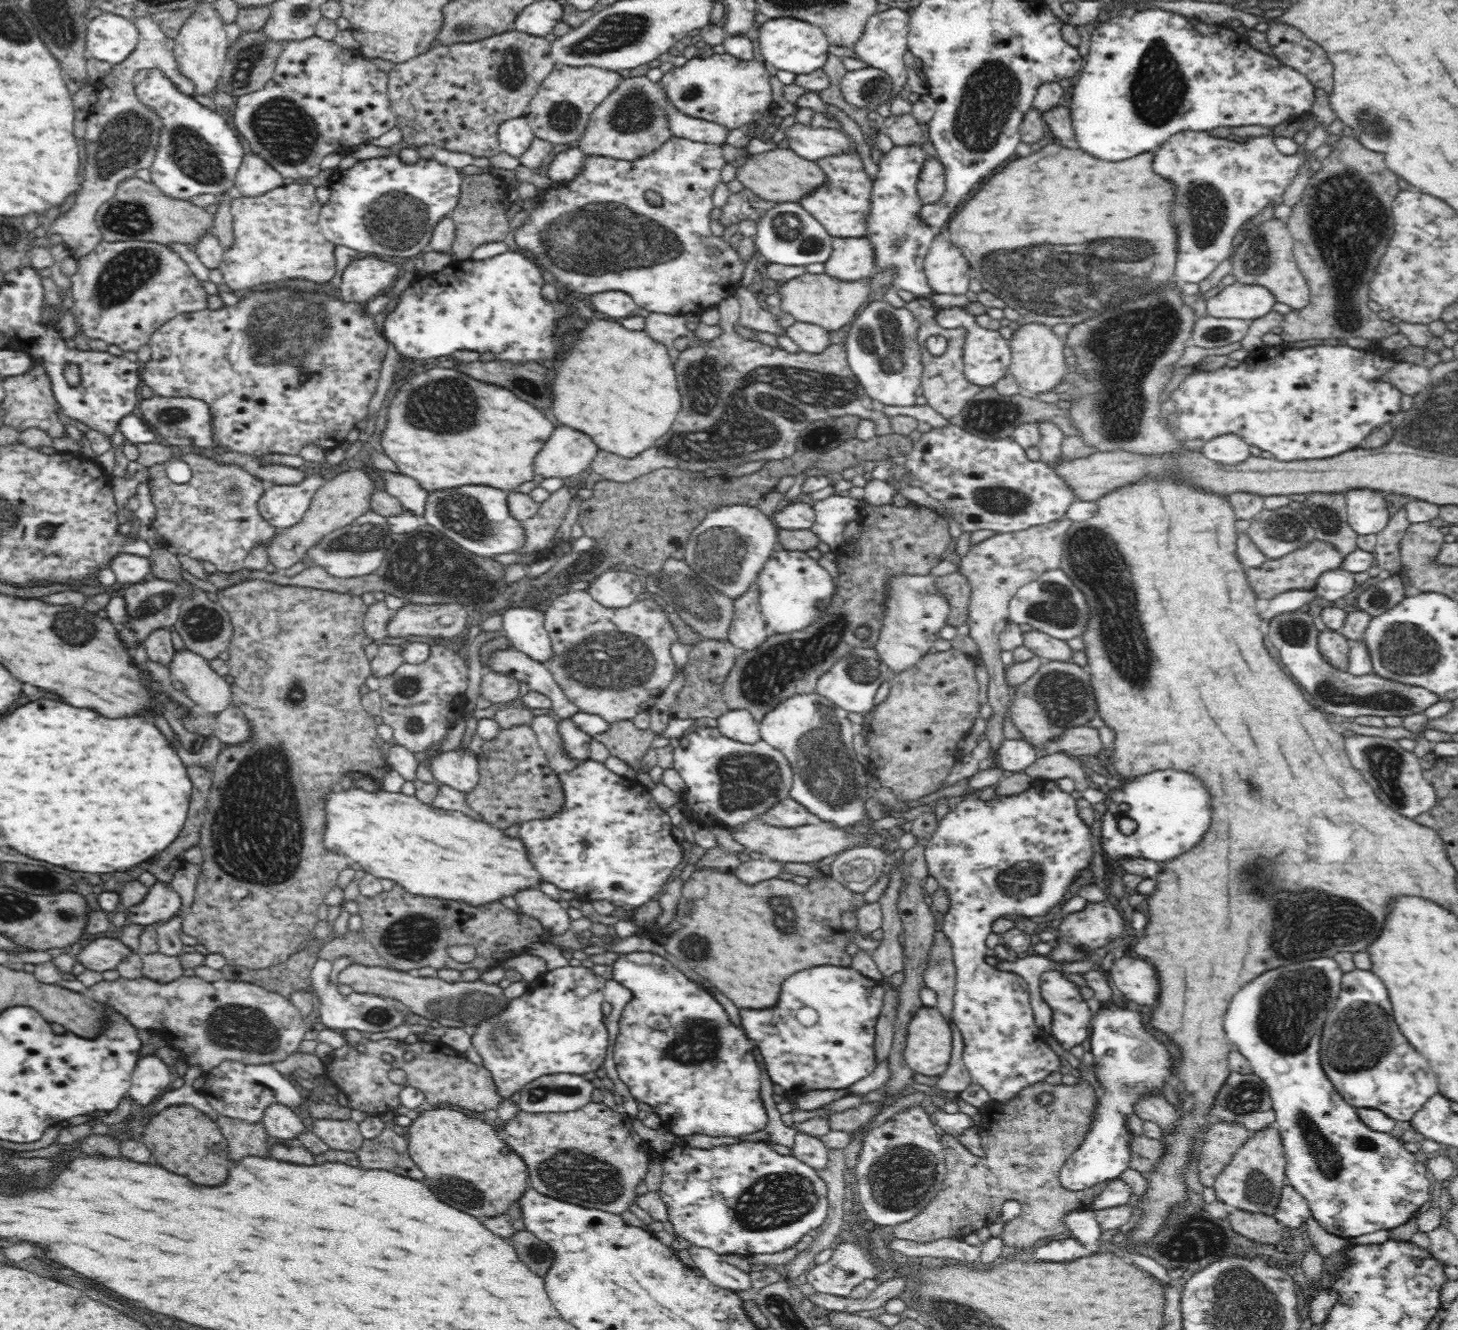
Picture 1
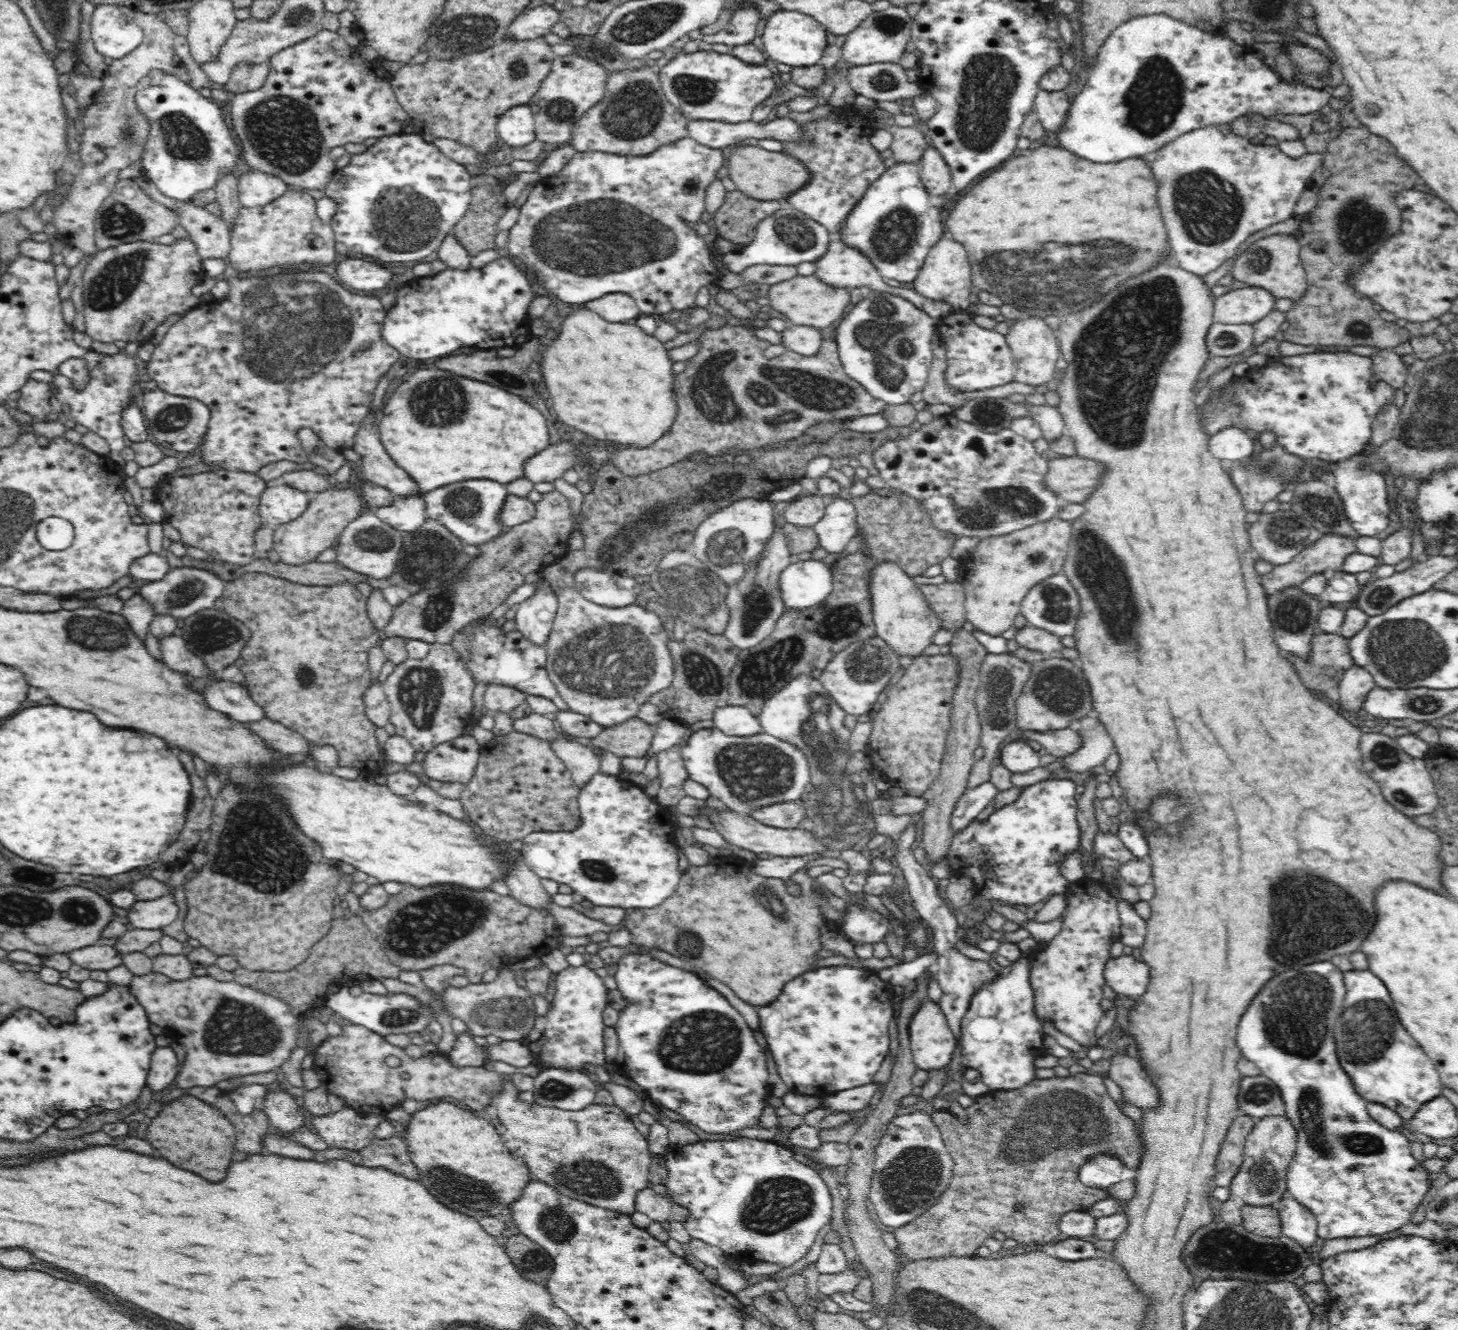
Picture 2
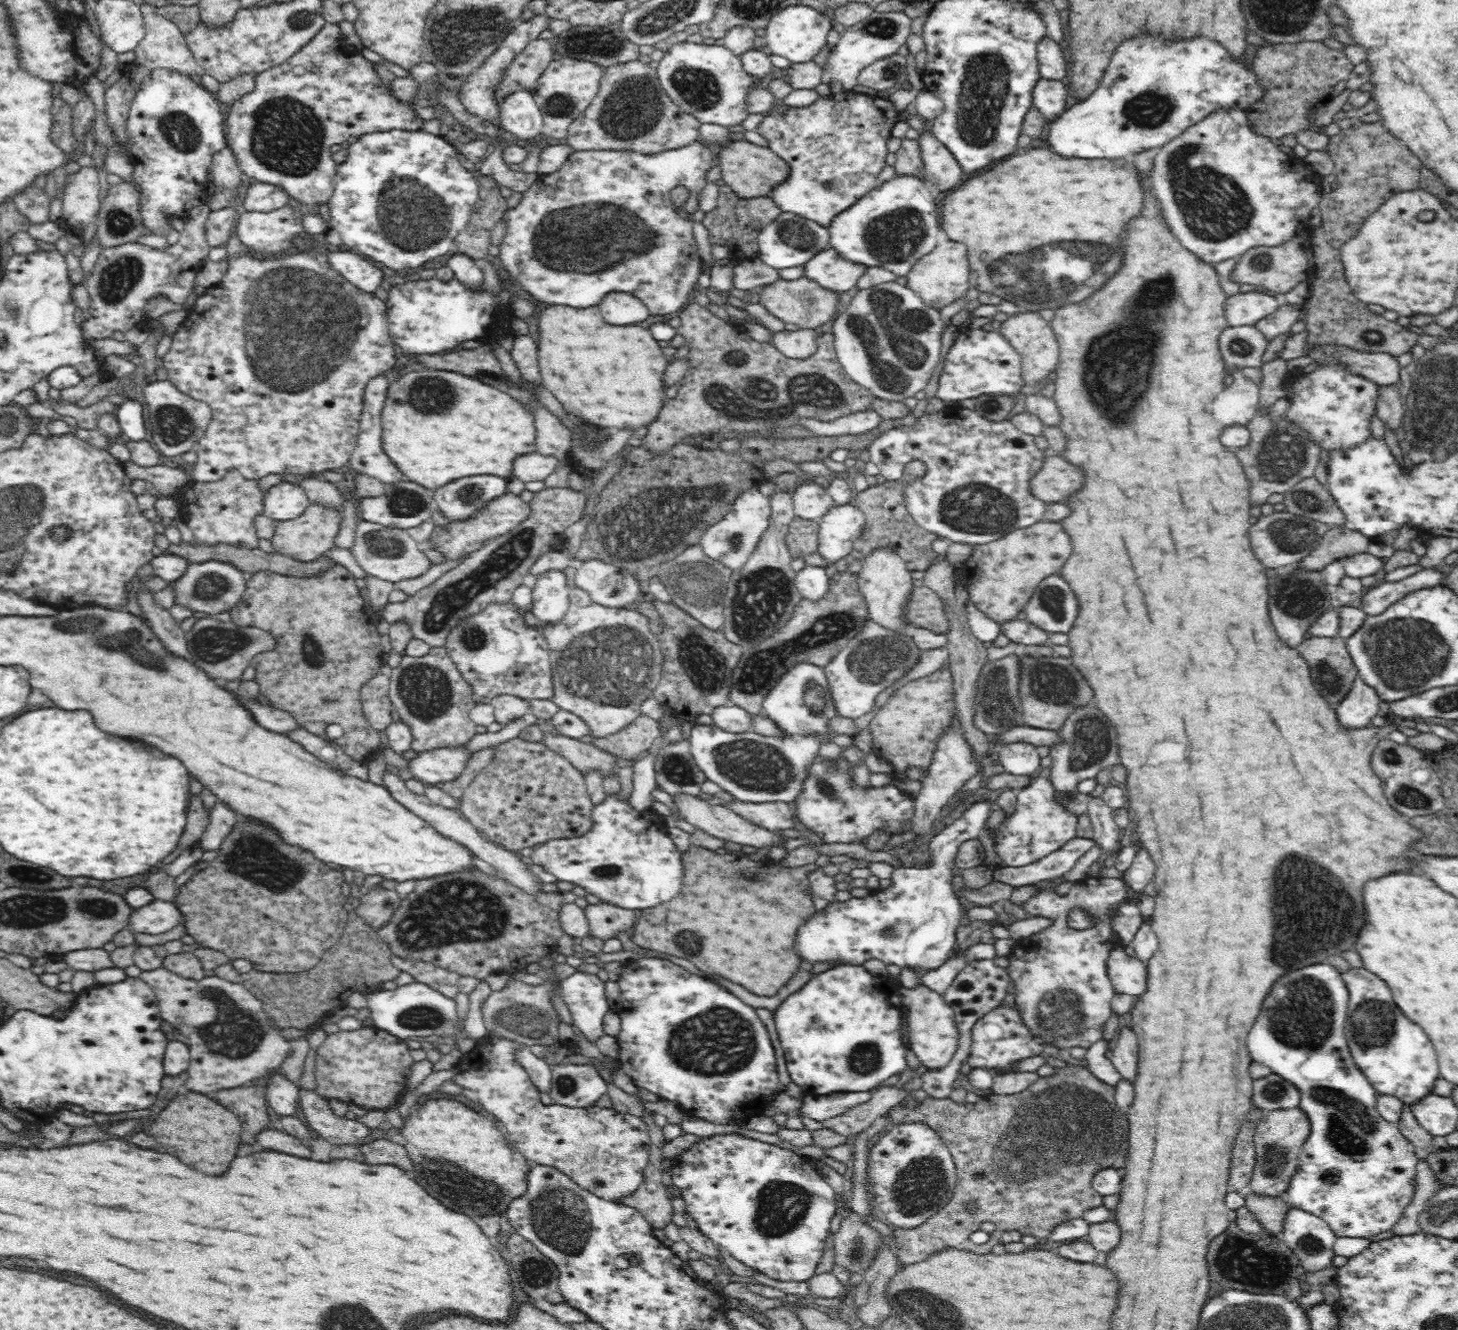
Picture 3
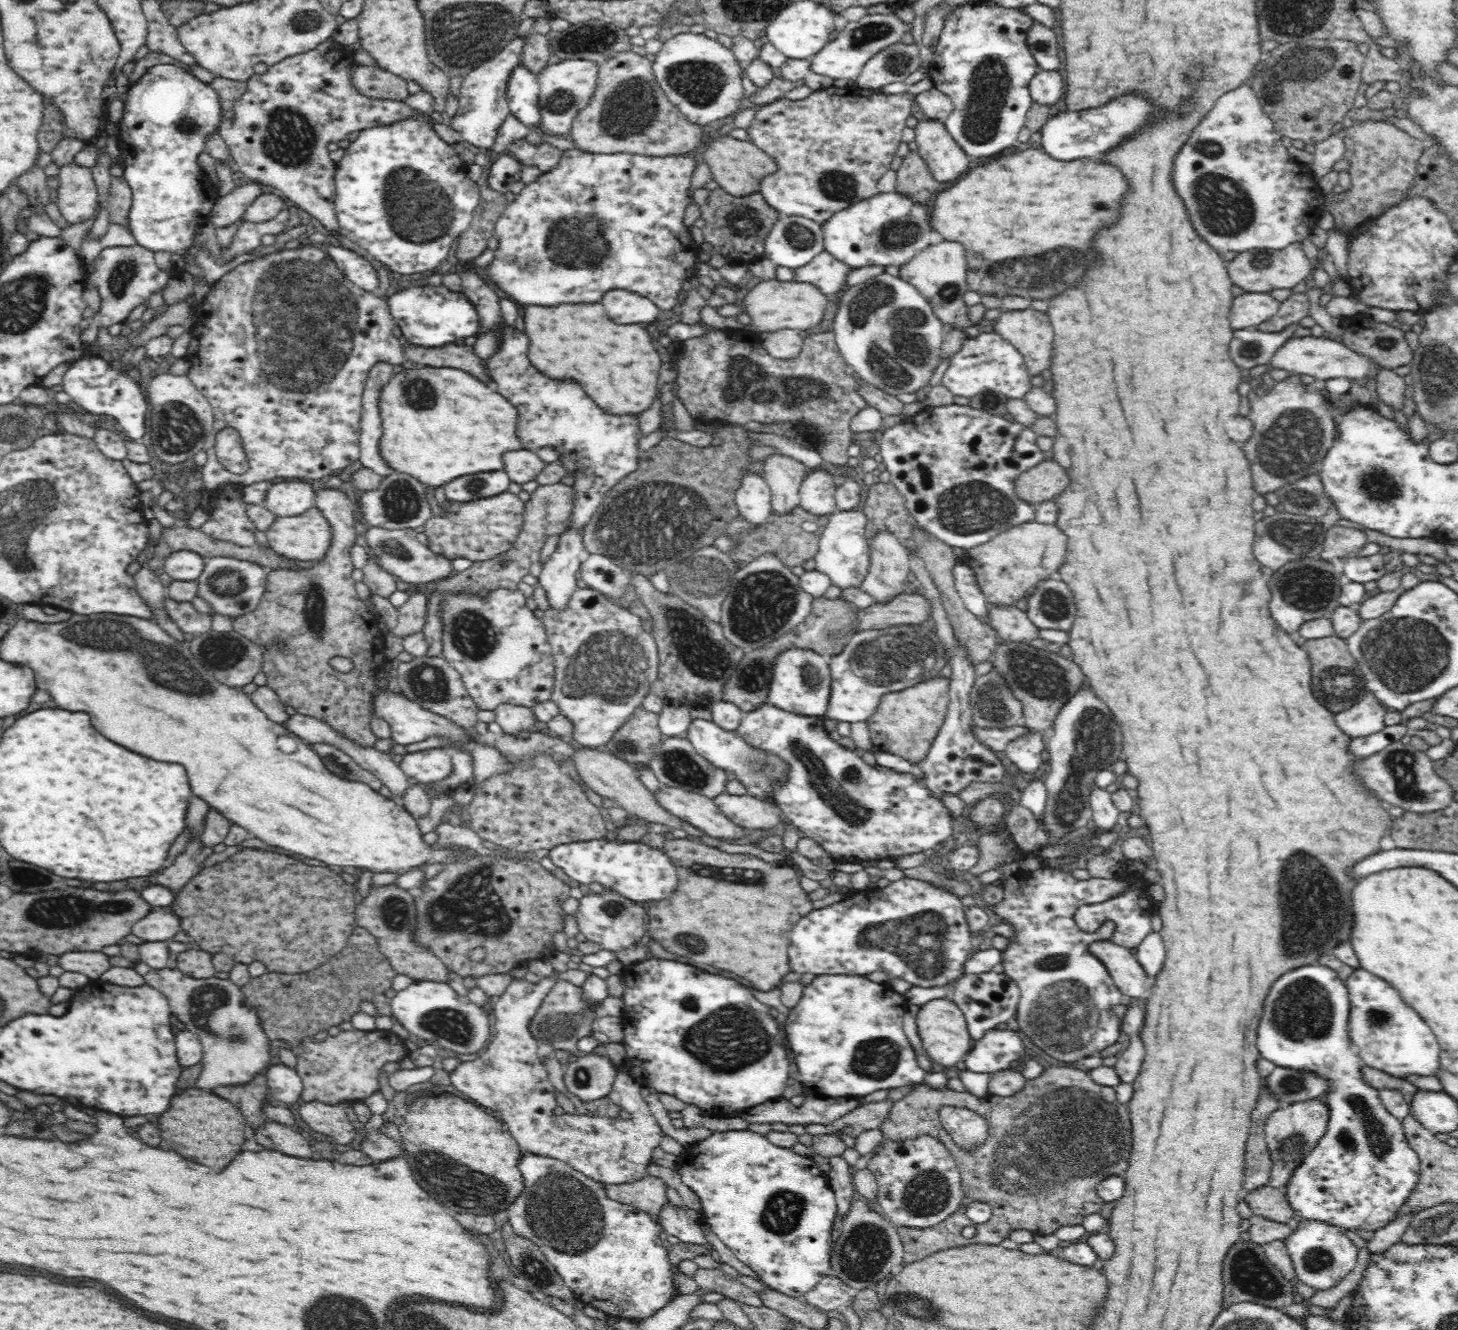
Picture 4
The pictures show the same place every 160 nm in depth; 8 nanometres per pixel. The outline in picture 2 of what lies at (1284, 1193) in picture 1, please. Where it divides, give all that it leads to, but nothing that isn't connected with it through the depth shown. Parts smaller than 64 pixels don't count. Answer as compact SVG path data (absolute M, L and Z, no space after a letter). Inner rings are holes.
M1286 1193L1272 1206L1278 1211L1281 1234L1293 1238L1301 1245L1305 1245L1305 1248L1316 1241L1316 1217L1297 1198Z

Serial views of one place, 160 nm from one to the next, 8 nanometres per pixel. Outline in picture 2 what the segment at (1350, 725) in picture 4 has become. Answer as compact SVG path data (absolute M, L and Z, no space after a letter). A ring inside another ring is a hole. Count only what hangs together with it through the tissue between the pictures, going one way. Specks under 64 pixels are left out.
M1355 664L1345 670L1341 681L1338 683L1336 692L1340 694L1340 700L1336 702L1338 706L1348 711L1357 712L1362 696L1374 688L1375 680L1372 673L1363 666Z

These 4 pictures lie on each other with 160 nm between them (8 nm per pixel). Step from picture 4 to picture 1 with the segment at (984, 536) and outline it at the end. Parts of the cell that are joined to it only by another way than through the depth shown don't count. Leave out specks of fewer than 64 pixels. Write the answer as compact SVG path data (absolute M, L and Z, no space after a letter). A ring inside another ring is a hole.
M949 424L922 433L921 439L913 445L910 454L893 458L911 468L913 477L906 483L923 488L930 497L940 500L946 512L953 514L964 531L974 533L978 530L992 530L1006 533L1048 524L1065 518L1070 505L1080 500L1069 482L1053 466L1028 459L1025 450L1012 437L987 441Z

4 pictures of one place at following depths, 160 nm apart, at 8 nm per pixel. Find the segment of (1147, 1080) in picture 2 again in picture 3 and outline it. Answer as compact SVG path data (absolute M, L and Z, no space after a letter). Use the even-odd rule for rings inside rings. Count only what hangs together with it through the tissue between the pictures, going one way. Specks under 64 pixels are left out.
M1122 1030L1118 1036L1109 1062L1116 1068L1121 1080L1133 1084L1138 1075L1138 1044L1130 1030Z

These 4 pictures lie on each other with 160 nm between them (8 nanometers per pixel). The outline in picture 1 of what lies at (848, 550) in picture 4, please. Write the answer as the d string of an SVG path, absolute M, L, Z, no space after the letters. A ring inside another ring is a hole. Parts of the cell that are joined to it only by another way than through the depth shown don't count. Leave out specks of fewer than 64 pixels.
M833 494L823 500L811 503L815 520L811 531L830 546L832 551L838 550L843 544L843 532L852 520L858 517L859 500L844 494Z

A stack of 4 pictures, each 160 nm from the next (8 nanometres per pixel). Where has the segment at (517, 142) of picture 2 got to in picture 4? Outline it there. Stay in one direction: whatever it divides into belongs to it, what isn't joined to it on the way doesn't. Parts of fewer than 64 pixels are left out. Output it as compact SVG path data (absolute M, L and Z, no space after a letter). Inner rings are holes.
M524 68L513 72L505 97L509 117L514 117L528 130L538 129L542 116L537 78Z

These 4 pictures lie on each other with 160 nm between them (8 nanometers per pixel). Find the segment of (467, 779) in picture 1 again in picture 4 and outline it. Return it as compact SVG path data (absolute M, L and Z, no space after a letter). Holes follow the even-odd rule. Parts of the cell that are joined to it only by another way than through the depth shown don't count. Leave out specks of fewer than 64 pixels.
M428 749L407 753L403 756L399 767L410 778L416 778L420 784L429 787L450 778L454 773L450 751Z

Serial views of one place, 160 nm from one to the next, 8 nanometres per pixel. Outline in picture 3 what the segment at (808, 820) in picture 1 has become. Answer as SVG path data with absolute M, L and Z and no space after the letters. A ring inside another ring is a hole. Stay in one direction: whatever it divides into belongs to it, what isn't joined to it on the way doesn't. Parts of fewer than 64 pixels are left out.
M735 801L728 806L746 820L768 830L794 828L799 817L796 808L786 802L742 803Z

